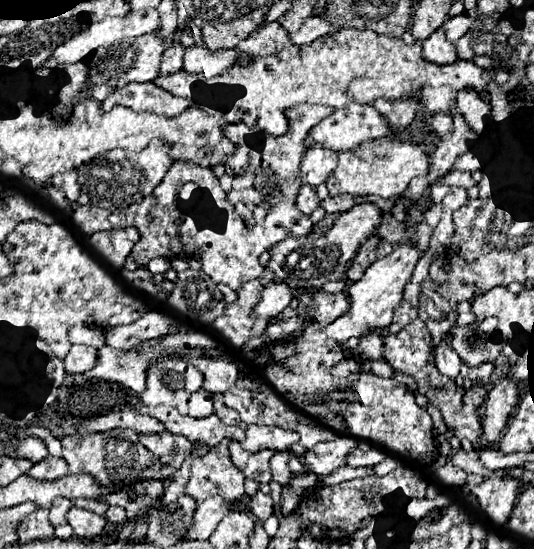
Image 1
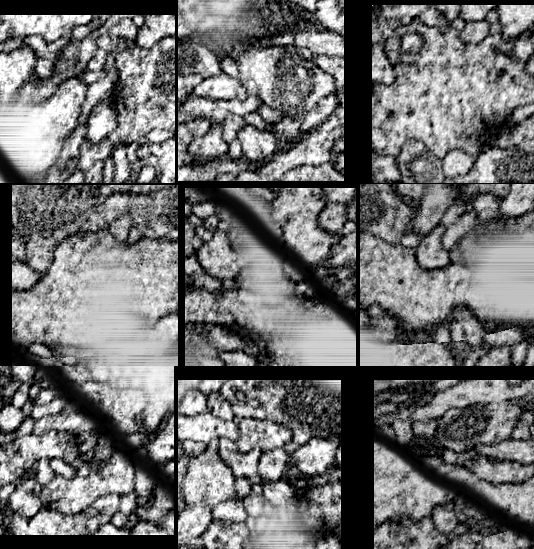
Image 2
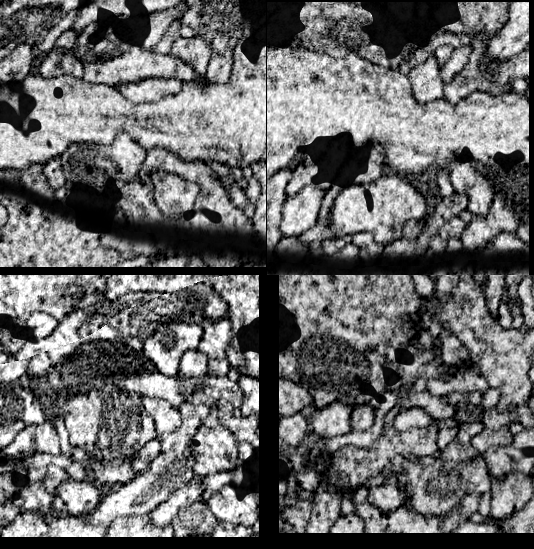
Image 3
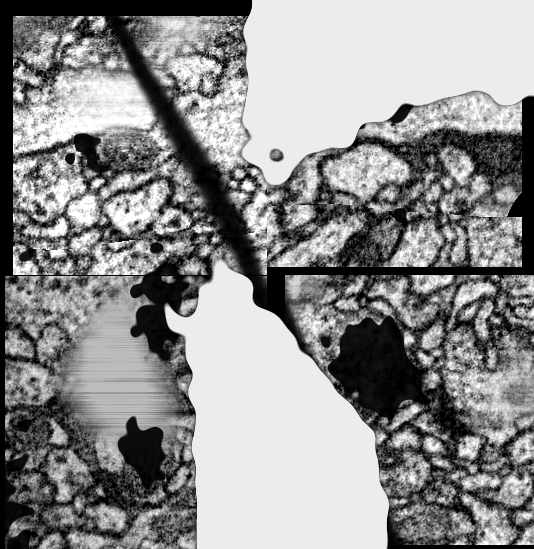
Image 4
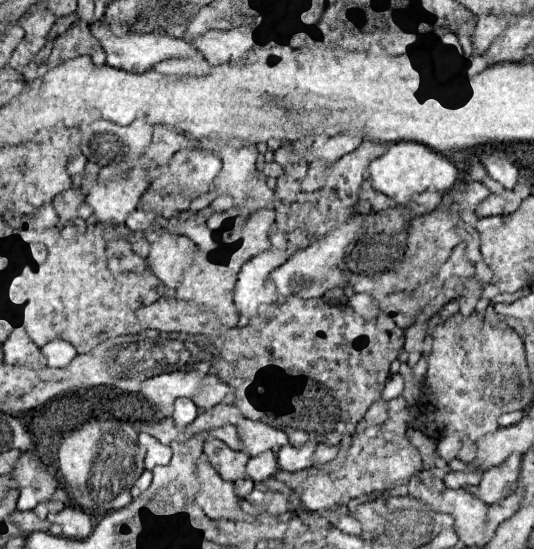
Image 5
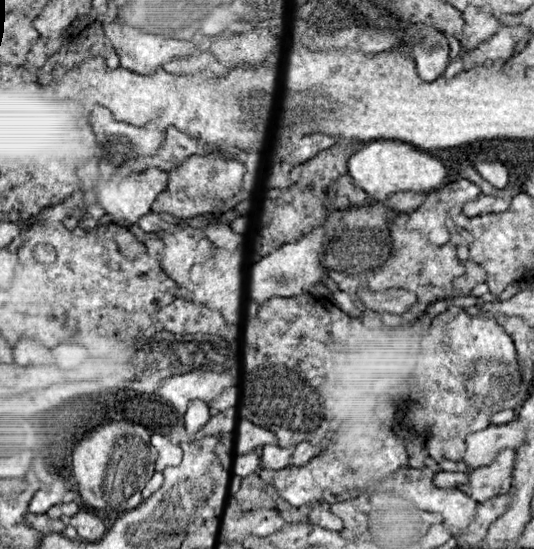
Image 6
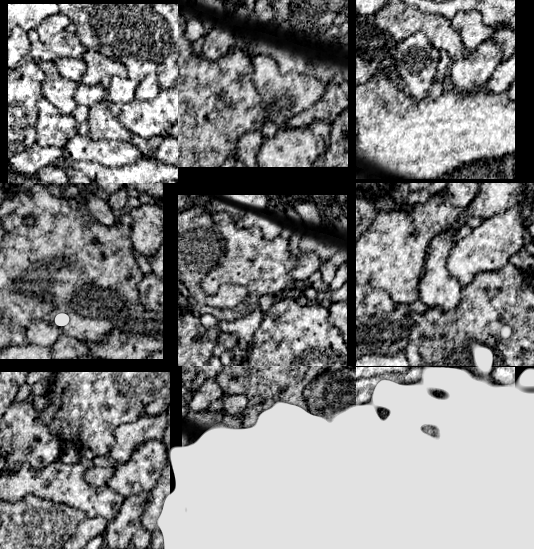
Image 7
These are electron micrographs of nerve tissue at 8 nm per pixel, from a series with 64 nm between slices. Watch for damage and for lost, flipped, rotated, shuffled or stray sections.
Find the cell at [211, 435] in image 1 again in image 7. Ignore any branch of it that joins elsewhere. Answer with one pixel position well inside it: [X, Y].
[73, 70]

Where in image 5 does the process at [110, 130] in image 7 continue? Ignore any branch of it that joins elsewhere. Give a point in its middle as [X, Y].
[262, 496]

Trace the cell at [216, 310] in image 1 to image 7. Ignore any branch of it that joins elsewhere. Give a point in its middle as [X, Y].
[152, 224]

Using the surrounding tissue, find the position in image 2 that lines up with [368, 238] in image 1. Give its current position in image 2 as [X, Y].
[31, 84]

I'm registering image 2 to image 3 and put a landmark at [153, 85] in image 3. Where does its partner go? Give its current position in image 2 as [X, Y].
[516, 467]

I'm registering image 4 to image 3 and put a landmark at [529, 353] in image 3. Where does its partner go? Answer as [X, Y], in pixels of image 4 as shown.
[518, 401]

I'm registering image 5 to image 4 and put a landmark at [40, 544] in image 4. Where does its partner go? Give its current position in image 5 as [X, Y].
[5, 548]

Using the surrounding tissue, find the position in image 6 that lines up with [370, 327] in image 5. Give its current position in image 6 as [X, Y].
[357, 325]

